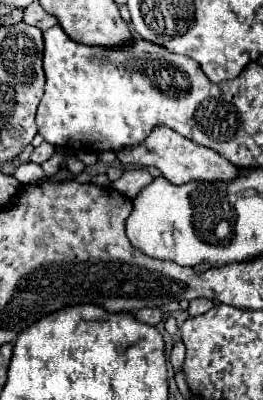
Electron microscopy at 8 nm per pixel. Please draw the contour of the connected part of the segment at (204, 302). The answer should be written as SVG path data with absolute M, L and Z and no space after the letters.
M193 299L193 301L189 301L189 315L195 317L199 313L205 313L205 311L209 311L211 305L213 305L213 301L209 301L209 299Z

